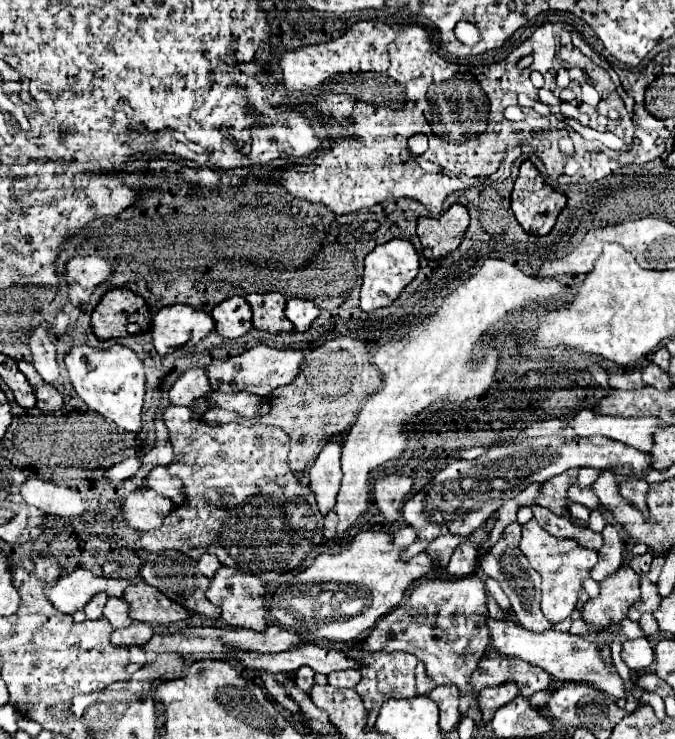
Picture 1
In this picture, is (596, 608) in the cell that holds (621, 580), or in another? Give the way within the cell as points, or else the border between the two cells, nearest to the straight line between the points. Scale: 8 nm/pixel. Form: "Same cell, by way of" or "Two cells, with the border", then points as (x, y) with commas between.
Same cell, by way of (608, 595)

